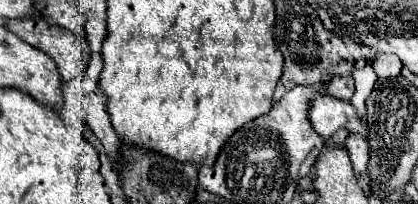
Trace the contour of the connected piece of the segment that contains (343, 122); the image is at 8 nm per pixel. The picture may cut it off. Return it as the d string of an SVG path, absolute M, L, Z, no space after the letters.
M316 95L308 109L308 121L312 129L324 139L332 137L338 127L346 127L350 133L358 131L366 137L366 121L358 119L354 107L348 101L340 101L334 97Z

